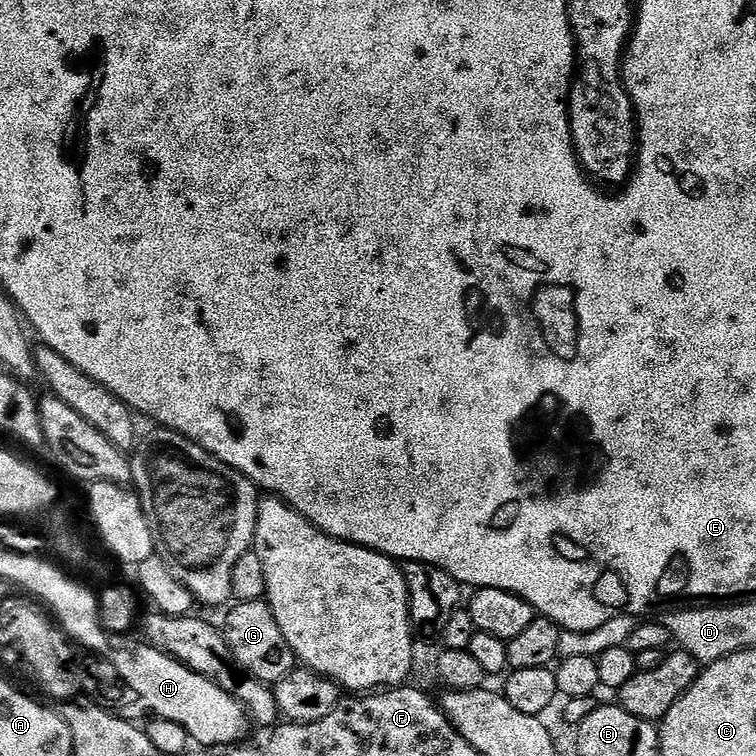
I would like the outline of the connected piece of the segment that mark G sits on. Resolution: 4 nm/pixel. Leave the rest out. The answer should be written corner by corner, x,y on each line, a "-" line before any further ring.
264,600
236,602
228,610
228,621
222,624
222,631
228,648
232,651
232,659
251,674
254,680
261,680
266,685
274,686
282,682
282,678
296,671
298,661
294,650
290,642
286,642
282,630
278,630
278,622
267,602

